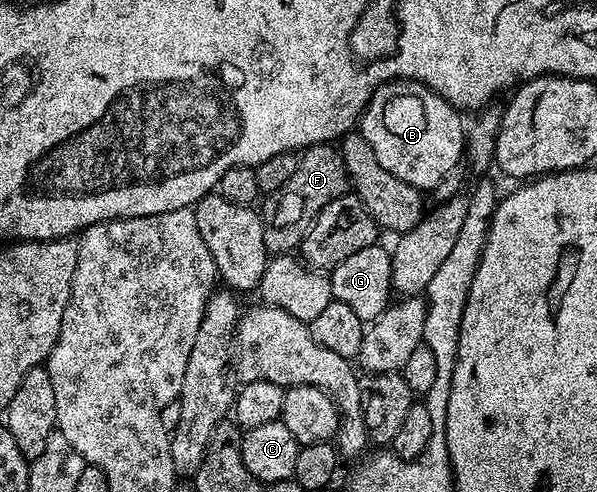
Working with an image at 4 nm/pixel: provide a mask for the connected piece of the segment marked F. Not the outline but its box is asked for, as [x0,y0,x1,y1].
[259,142,350,256]

